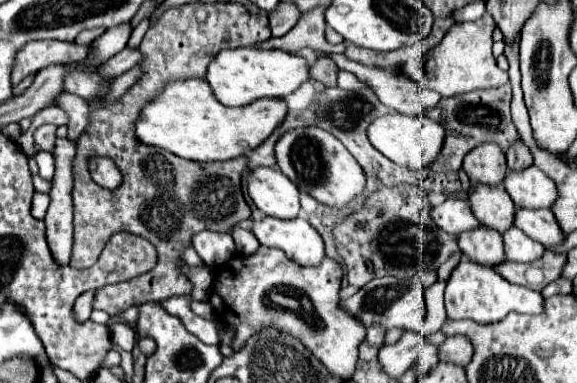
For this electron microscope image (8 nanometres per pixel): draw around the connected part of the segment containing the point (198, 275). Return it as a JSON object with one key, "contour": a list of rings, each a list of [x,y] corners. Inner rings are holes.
{"contour":[[[189,267],[183,273],[187,273],[187,277],[191,277],[191,281],[195,285],[191,297],[205,301],[209,297],[209,293],[211,293],[211,281],[213,281],[211,269],[209,267]]]}

